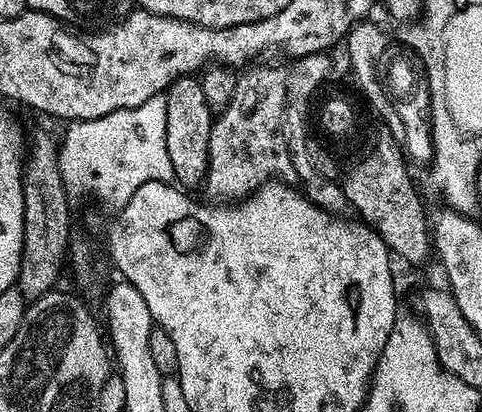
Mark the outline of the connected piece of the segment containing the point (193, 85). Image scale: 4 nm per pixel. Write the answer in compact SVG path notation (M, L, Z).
M186 76L173 79L164 95L167 100L167 157L171 159L176 185L181 188L200 187L204 183L205 173L209 167L209 145L215 112L203 97L203 88L196 77Z

